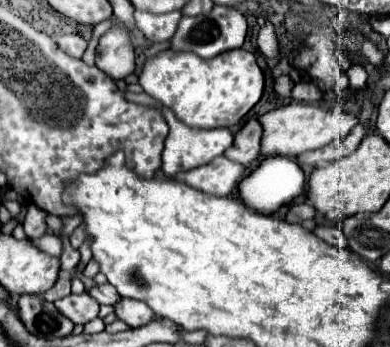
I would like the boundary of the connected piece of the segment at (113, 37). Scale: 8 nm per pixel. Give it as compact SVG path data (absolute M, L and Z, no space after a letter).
M115 23L111 29L99 37L95 65L101 67L111 79L125 79L135 69L135 55L129 31Z

